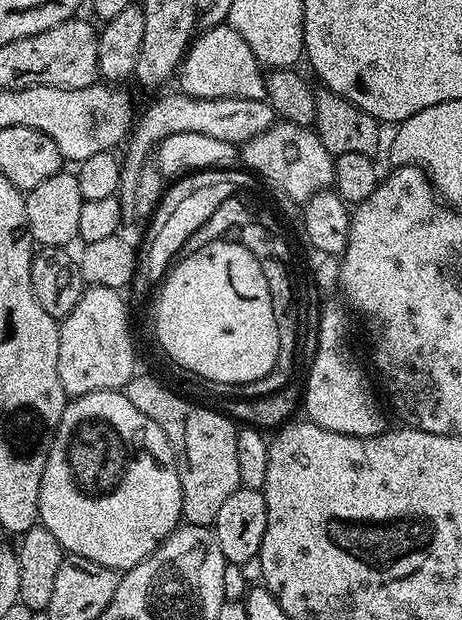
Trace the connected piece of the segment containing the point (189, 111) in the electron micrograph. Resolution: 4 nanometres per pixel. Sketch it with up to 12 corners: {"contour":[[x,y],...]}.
{"contour":[[181,90],[138,113],[118,197],[134,198],[169,134],[241,146],[276,123],[267,100],[193,98]]}

